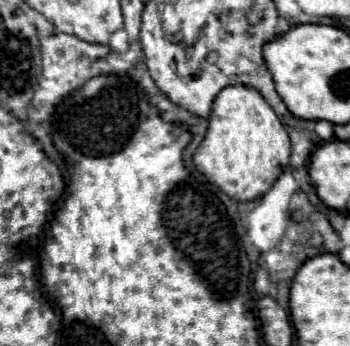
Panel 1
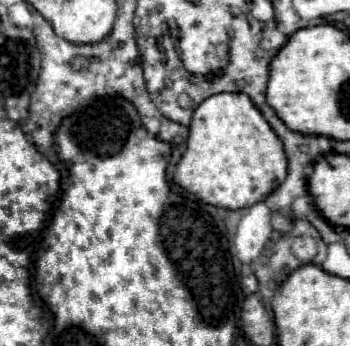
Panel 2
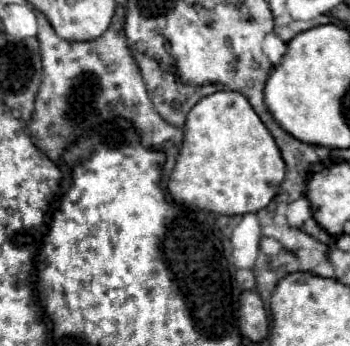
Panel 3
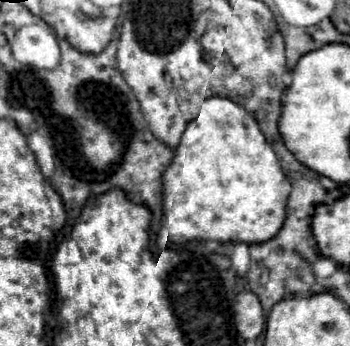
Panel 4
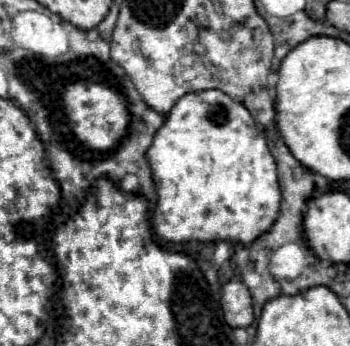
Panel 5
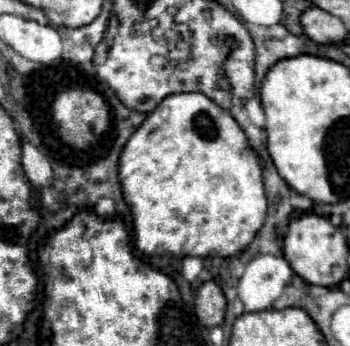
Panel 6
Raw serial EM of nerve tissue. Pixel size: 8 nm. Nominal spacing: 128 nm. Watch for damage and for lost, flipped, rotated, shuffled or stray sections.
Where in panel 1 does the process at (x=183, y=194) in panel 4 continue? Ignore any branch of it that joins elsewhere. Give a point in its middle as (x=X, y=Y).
(x=248, y=145)

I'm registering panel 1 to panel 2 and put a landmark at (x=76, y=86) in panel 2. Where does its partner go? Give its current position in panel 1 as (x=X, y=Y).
(x=80, y=86)

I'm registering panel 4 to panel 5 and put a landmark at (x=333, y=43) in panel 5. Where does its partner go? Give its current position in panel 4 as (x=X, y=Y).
(x=345, y=56)

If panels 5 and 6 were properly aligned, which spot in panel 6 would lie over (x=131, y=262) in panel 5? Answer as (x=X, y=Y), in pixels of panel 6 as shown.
(x=114, y=268)

